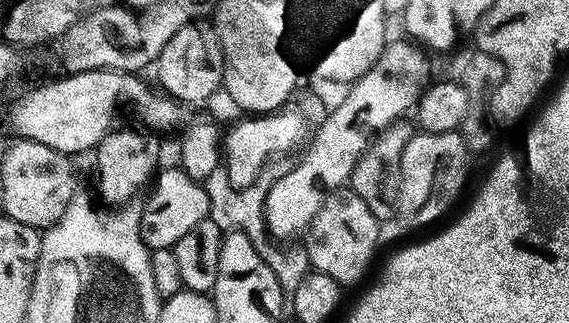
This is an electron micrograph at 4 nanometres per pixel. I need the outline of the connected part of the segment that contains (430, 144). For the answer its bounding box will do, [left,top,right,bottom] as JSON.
[395,130,469,226]

